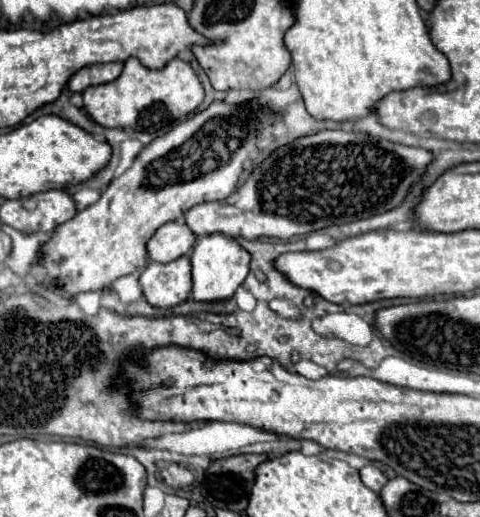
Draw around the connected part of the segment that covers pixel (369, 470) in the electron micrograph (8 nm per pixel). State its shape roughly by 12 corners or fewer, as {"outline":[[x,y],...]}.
{"outline":[[375,465],[361,469],[361,481],[379,493],[385,477]]}

